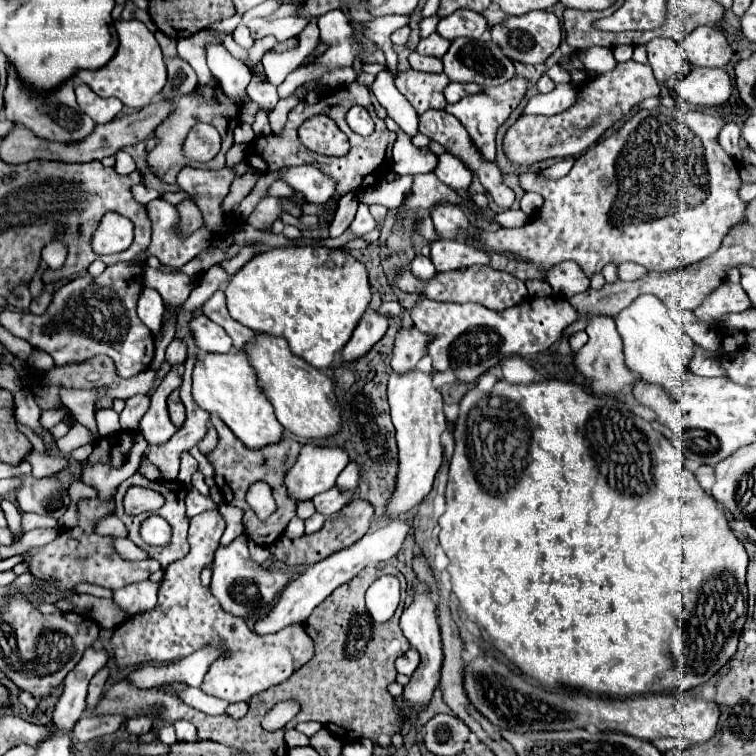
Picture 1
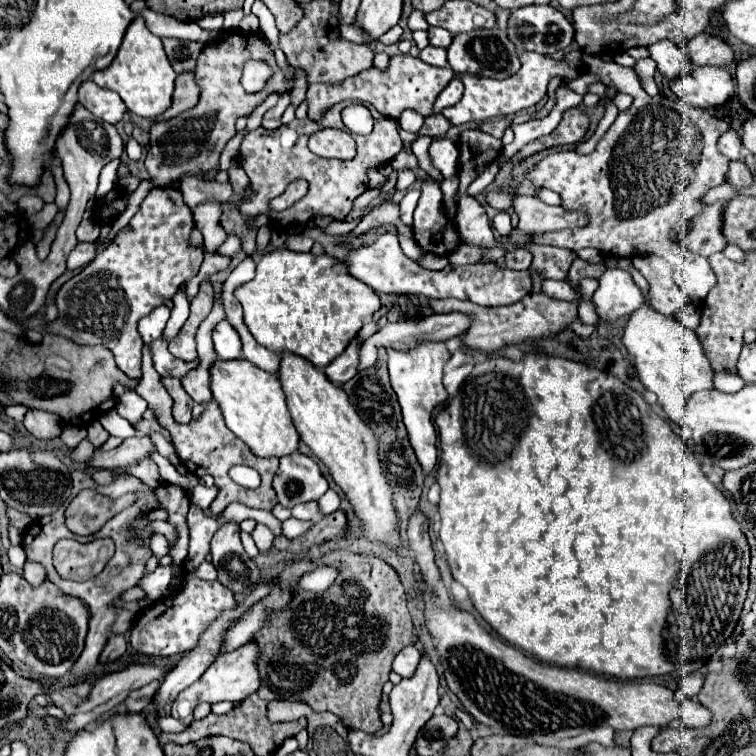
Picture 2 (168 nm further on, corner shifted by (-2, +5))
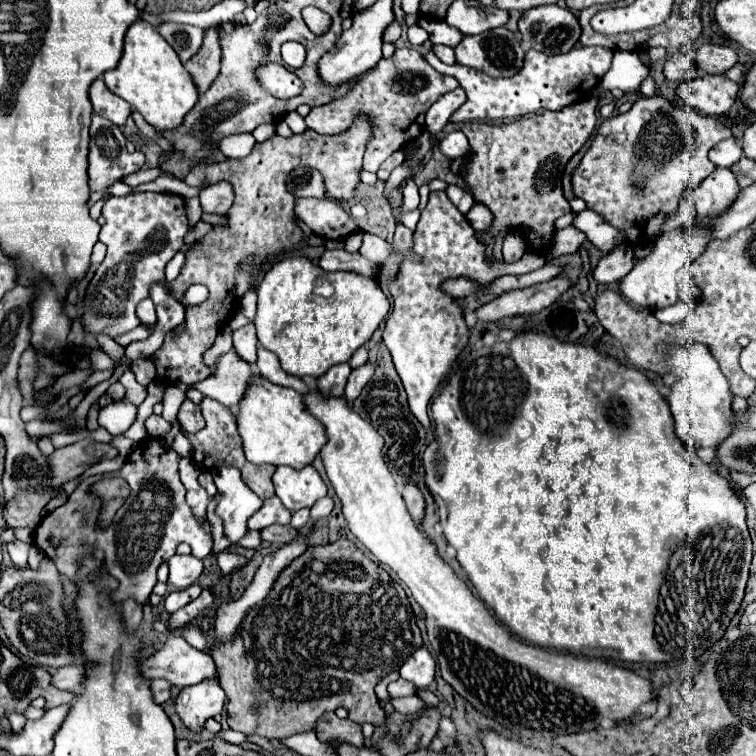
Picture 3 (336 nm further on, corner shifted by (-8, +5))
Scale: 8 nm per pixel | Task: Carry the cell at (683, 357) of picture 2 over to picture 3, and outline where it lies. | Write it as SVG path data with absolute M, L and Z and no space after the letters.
M689 344L689 346L669 346L671 356L667 360L669 364L669 388L671 394L667 398L671 414L675 418L677 434L683 442L689 444L689 438L693 442L693 450L697 448L717 448L725 438L731 436L731 400L733 394L729 390L729 382L719 372L719 364L715 364L715 358L711 352L707 352L707 346L703 344Z

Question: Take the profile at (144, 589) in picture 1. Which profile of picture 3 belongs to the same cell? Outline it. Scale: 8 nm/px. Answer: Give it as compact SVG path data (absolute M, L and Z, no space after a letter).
M175 554L169 560L169 586L177 590L191 586L193 582L197 582L203 568L203 560L195 558L193 554Z

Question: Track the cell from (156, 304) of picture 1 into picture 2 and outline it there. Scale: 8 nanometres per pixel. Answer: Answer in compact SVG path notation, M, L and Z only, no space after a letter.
M157 306L151 310L149 316L141 318L141 324L139 324L139 332L141 332L141 338L143 342L151 344L153 340L161 338L161 332L169 320L169 314L171 310L167 306Z

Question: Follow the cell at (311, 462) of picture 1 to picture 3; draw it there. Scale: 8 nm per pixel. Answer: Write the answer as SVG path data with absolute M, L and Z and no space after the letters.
M279 466L273 474L275 494L291 512L311 508L319 498L327 496L327 484L313 466L295 472L291 466Z

